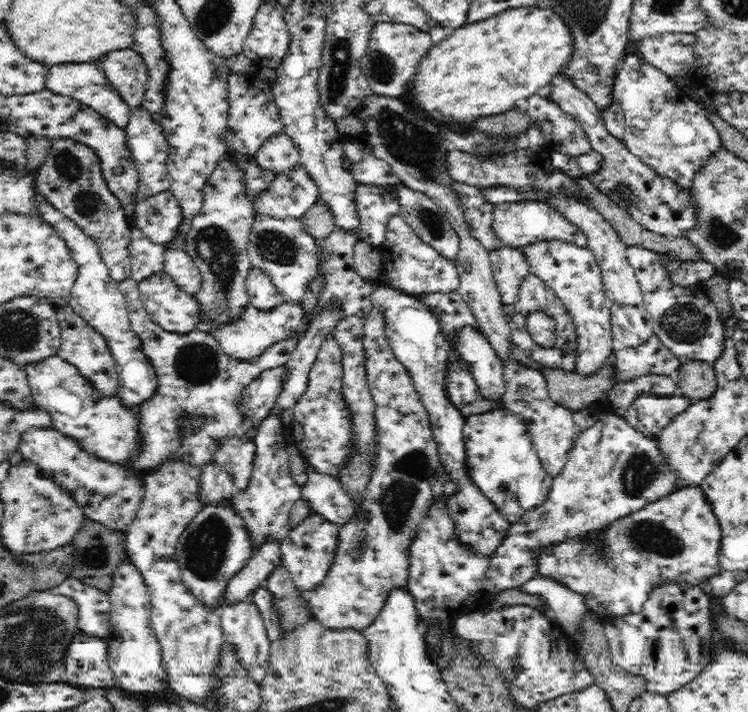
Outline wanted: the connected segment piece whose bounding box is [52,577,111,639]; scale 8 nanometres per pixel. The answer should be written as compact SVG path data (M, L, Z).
M68 577L52 592L72 598L79 609L79 633L106 639L109 634L111 603L109 594L87 586L81 580Z

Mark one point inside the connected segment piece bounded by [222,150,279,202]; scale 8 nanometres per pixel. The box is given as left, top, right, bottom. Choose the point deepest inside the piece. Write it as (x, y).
(257, 179)

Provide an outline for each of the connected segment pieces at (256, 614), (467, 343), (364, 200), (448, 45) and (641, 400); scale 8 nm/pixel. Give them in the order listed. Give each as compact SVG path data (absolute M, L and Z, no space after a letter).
M246 600L217 609L216 612L221 616L221 626L226 640L234 645L235 655L238 656L240 665L246 669L248 677L260 685L266 674L268 674L268 666L270 666L269 650L272 640L267 635L263 618L260 611L258 611L258 605L256 603L248 603L248 600Z
M464 329L458 335L456 349L462 353L466 361L470 361L470 372L476 381L478 398L492 401L497 408L504 408L504 365L501 364L501 357L492 348L486 335L476 333L474 329Z
M358 185L355 205L363 229L363 239L374 247L386 240L386 224L389 218L400 212L397 186Z
M531 6L531 7L520 7L511 8L490 18L462 25L458 29L453 29L448 31L447 37L445 37L442 42L433 46L433 48L428 52L425 58L421 59L421 62L417 66L416 76L414 76L414 82L412 82L412 88L410 88L410 94L412 94L412 102L416 106L420 106L426 114L430 114L436 122L442 122L442 118L446 118L448 122L472 122L480 116L495 117L502 112L508 112L516 106L516 102L520 98L529 99L535 96L539 92L544 92L550 87L550 84L554 81L556 75L560 75L562 70L565 68L569 59L573 54L573 40L572 33L569 32L569 28L566 26L564 19L560 15L554 12L550 8L544 6Z
M644 393L631 404L630 412L622 414L622 417L636 430L655 436L691 404L694 400L681 395L655 397Z

